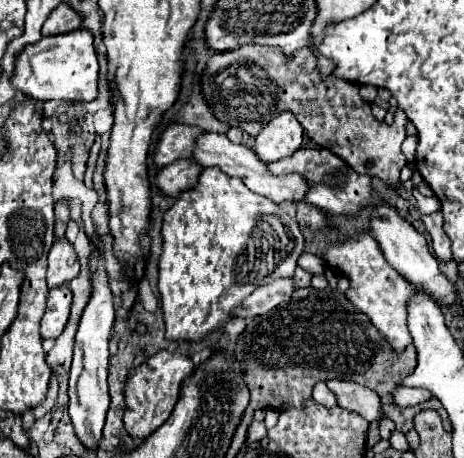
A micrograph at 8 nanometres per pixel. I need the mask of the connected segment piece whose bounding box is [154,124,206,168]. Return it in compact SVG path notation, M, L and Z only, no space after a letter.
M172 124L166 128L166 132L160 138L158 150L154 154L156 166L166 166L172 164L174 160L180 158L190 158L196 148L196 138L206 134L198 126L188 126L188 124Z

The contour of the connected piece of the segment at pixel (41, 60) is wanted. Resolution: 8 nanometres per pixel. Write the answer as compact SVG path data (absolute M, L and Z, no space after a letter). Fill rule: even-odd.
M78 28L68 34L44 36L36 44L26 46L20 54L16 54L14 70L10 76L10 84L20 90L30 100L82 100L90 102L96 98L98 90L98 60L92 44L92 34L84 28Z

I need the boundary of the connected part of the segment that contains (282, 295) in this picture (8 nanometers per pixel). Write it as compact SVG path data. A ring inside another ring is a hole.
M276 278L270 284L262 284L244 300L242 308L238 308L238 316L246 318L266 314L276 306L280 306L282 302L288 302L292 298L292 292L294 278Z

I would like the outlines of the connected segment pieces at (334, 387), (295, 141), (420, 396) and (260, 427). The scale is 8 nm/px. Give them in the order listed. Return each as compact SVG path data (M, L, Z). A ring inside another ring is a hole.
M328 380L326 384L336 394L338 406L358 412L368 422L380 420L380 396L374 394L374 390L348 380Z
M286 110L262 128L262 132L256 136L254 152L264 162L276 162L292 156L302 146L302 138L304 128L294 118L294 114Z
M399 386L394 390L392 396L404 396L405 407L415 406L434 398L434 394L430 390L416 387L403 387ZM414 388L414 390L413 390Z
M252 422L250 424L250 428L248 428L248 440L252 440L252 442L258 442L258 440L262 440L264 436L266 436L266 426L262 424L262 422Z

